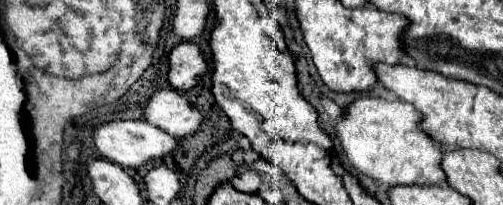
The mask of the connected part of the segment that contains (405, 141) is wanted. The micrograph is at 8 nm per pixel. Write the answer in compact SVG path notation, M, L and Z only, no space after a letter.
M366 96L350 104L348 114L336 124L336 134L352 166L366 176L392 186L440 186L446 182L446 172L440 166L444 146L434 138L428 138L430 134L420 128L420 122L422 114L412 104L396 98Z

